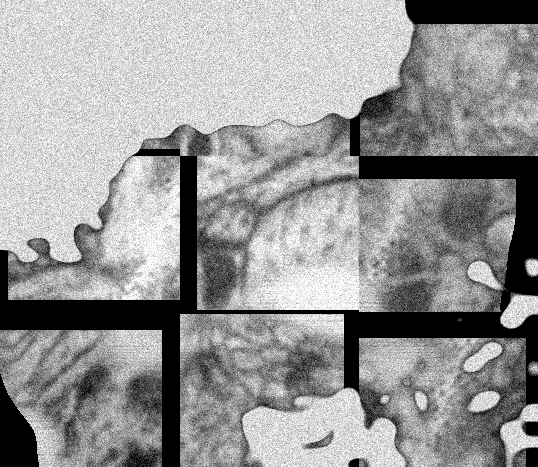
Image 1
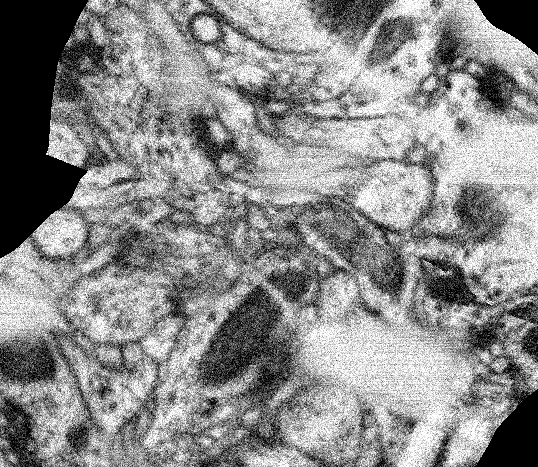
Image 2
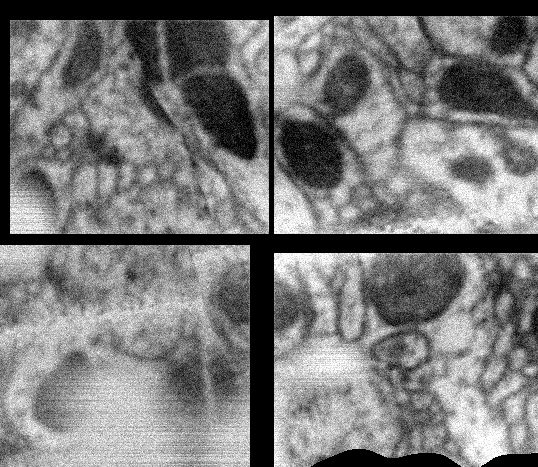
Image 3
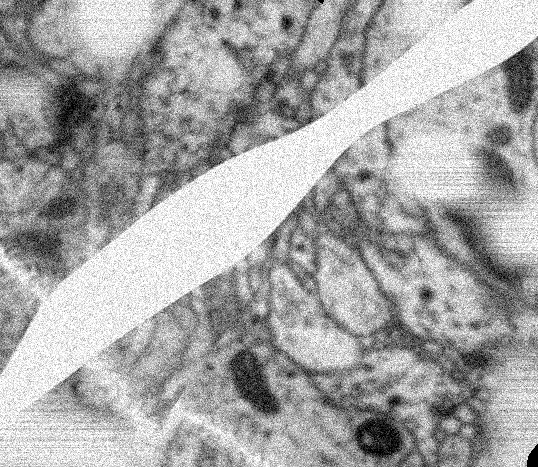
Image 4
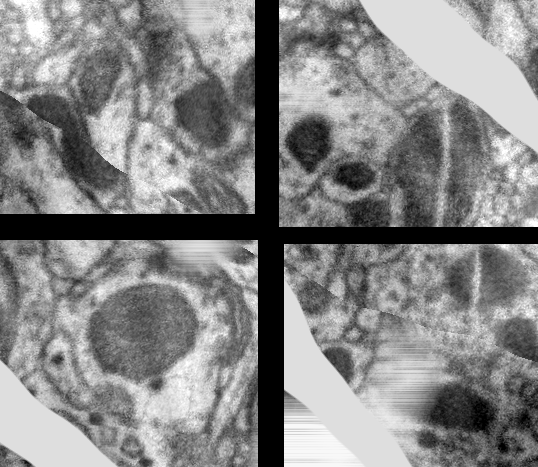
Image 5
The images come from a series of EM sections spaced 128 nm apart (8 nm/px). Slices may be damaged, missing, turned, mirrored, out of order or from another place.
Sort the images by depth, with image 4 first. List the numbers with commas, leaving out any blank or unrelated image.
4, 2, 5, 3, 1

